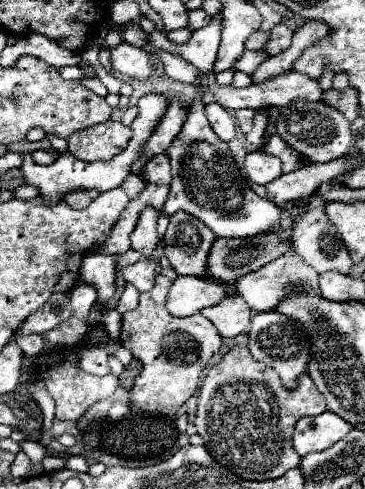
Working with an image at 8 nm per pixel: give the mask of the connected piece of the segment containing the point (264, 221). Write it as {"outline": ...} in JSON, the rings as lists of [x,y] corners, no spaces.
{"outline":[[[197,95],[189,105],[189,117],[183,123],[183,129],[167,149],[173,167],[173,183],[167,203],[163,207],[165,215],[173,215],[179,209],[203,221],[217,237],[239,237],[247,239],[265,231],[279,231],[281,209],[269,199],[259,197],[253,189],[247,187],[243,173],[225,141],[221,141],[211,129],[205,117],[205,103]]]}

